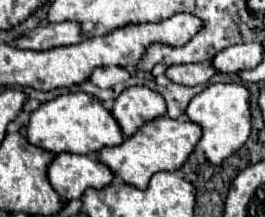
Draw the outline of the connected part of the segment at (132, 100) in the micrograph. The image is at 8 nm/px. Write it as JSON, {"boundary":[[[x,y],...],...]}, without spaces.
{"boundary":[[[136,85],[124,89],[112,101],[110,113],[114,115],[124,137],[130,137],[138,131],[142,123],[162,117],[166,113],[166,101],[158,91],[152,91],[144,85]]]}

